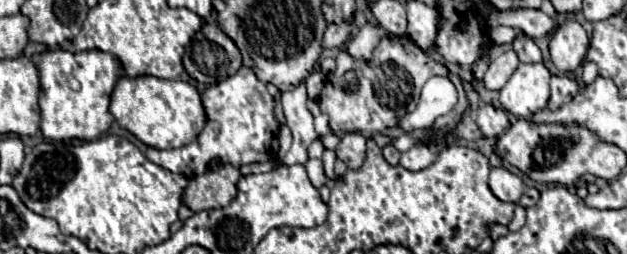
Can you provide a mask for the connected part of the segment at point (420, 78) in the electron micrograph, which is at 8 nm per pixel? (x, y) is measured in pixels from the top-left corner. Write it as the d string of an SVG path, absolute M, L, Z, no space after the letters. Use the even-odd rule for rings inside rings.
M383 33L379 45L373 51L373 59L359 63L359 61L337 61L337 69L333 73L327 75L325 79L325 93L319 95L317 105L323 113L329 115L329 127L333 133L341 135L341 133L363 133L363 135L375 135L381 133L387 127L395 127L395 121L415 109L417 101L419 101L419 93L421 87L427 83L429 77L433 75L441 75L453 81L453 85L457 85L459 91L459 101L453 107L451 113L447 113L447 117L439 117L433 125L433 131L437 133L437 137L449 133L451 129L455 129L457 121L461 119L463 111L467 109L467 99L463 93L463 85L461 79L453 73L449 73L449 69L437 61L433 61L423 49L419 49L409 37L397 37L391 33ZM353 71L355 73L355 83L347 83L345 73Z

